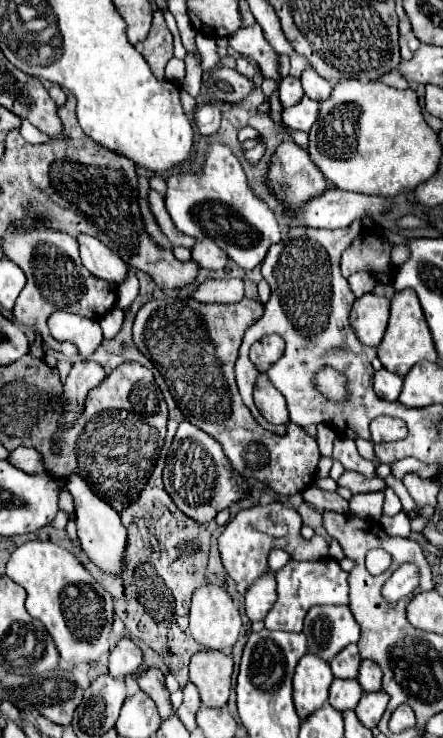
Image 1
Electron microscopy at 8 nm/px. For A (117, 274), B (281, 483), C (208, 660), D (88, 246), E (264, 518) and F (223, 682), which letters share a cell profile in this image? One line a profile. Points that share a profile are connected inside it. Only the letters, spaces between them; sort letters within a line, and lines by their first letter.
A D
B
C F
E

